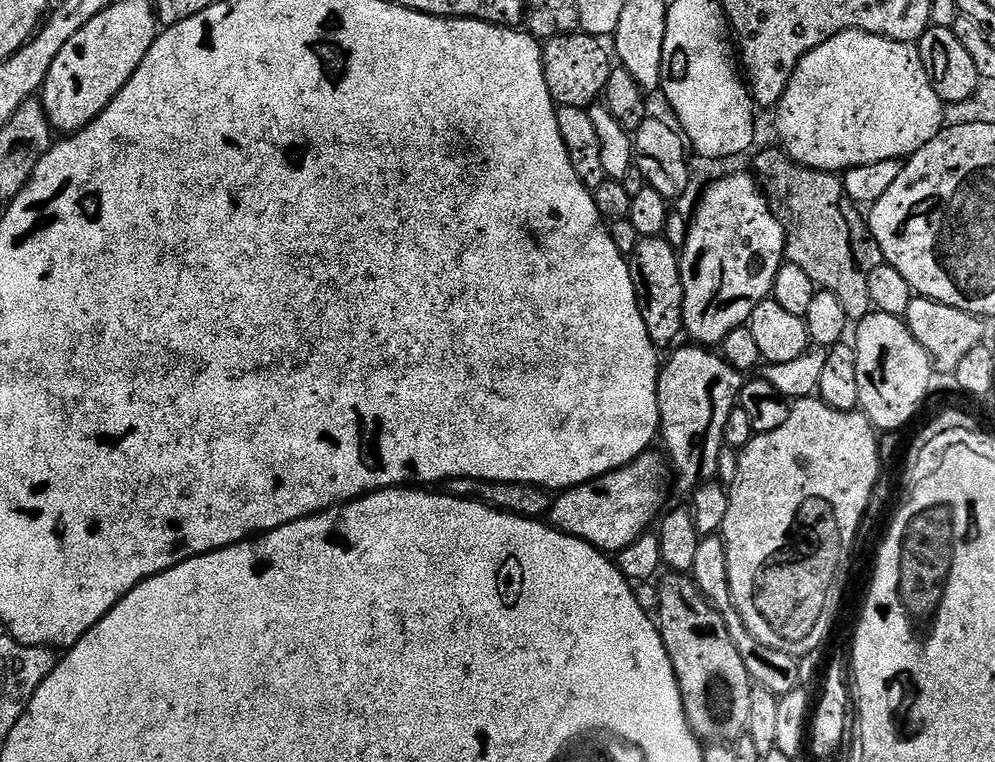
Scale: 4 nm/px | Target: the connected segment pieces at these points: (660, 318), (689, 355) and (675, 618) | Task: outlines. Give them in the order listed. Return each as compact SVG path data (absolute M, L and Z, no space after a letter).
M643 237L628 261L639 313L642 314L647 333L656 345L664 346L683 333L684 291L677 249L664 237Z
M697 344L685 345L663 361L656 397L660 411L658 436L661 441L664 439L663 451L674 484L688 494L716 476L718 458L725 447L726 422L739 401L746 378L719 353Z
M669 571L667 575L660 584L658 627L662 642L666 646L666 654L674 666L688 725L701 742L735 742L748 730L750 694L754 687L752 675L746 670L746 662L742 662L742 654L738 654L738 646L734 646L730 638L730 630L726 630L722 614L718 614L714 606L710 606L691 575L673 571Z

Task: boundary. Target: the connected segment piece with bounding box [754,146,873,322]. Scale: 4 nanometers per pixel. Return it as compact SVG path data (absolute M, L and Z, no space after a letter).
M776 146L764 148L757 154L754 176L768 200L768 207L784 225L784 255L787 263L799 266L813 280L817 289L834 294L834 298L838 298L838 303L842 305L842 310L846 310L850 322L858 322L868 316L873 311L870 289L866 286L868 274L863 273L854 262L850 229L840 209L840 205L846 200L841 177L835 172L819 172L795 164L787 152Z

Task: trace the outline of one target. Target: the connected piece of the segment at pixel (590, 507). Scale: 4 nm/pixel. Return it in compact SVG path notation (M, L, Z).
M646 451L613 472L602 474L585 484L563 489L548 510L547 519L551 527L568 536L577 536L605 554L618 554L636 543L651 529L648 527L652 523L657 523L661 515L660 507L664 504L664 487L670 484L665 457L657 452Z

